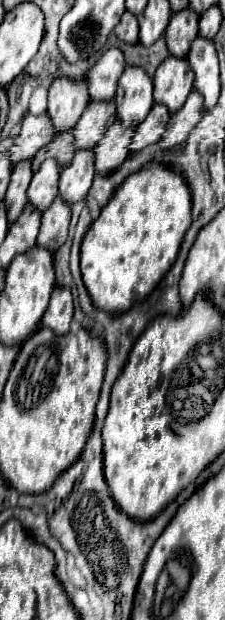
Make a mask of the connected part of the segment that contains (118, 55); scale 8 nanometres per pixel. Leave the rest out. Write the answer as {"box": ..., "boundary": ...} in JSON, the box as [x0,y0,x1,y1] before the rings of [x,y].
{"box":[86,49,126,101],"boundary":[[[108,49],[96,65],[86,73],[90,101],[110,101],[116,95],[116,83],[126,67],[124,55],[120,49]]]}

